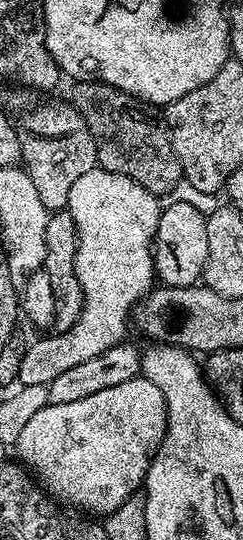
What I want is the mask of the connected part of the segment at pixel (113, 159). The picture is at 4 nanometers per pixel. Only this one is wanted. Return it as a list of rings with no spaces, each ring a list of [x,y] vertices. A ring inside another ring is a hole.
[[[82,81],[75,87],[77,88],[76,98],[74,98],[76,110],[86,119],[92,137],[96,140],[97,166],[114,175],[122,175],[126,179],[130,179],[134,183],[146,187],[146,191],[151,193],[163,195],[163,193],[169,192],[171,194],[182,181],[184,172],[182,171],[182,163],[178,163],[178,155],[174,151],[172,140],[167,128],[162,124],[161,118],[157,114],[156,118],[152,114],[155,112],[138,98],[131,97],[129,93],[107,85],[104,81]]]

